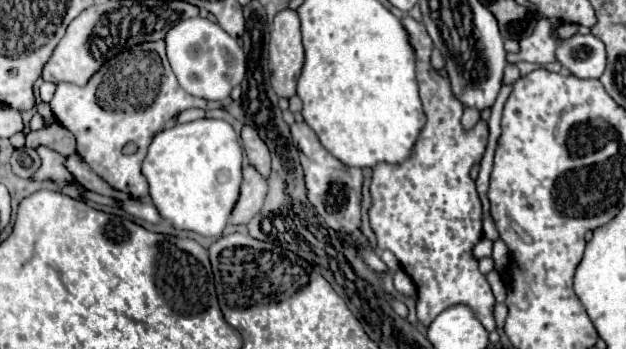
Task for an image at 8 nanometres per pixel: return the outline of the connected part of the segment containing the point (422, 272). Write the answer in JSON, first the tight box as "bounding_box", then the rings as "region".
{"bounding_box":[368,17,496,331],"region":[[[404,17],[402,19],[410,43],[416,51],[416,79],[420,85],[420,99],[426,111],[426,127],[420,131],[414,155],[406,159],[402,165],[388,165],[380,163],[374,167],[370,195],[372,195],[372,207],[368,211],[370,227],[376,235],[376,247],[388,249],[396,255],[402,269],[412,277],[416,289],[418,289],[418,301],[416,301],[416,315],[418,321],[428,327],[436,315],[440,315],[444,309],[464,303],[470,305],[476,313],[480,313],[480,323],[494,331],[494,305],[496,299],[492,295],[492,289],[486,281],[486,277],[478,271],[478,259],[472,255],[474,245],[482,239],[482,205],[474,187],[474,179],[470,177],[470,169],[474,165],[480,165],[480,159],[486,151],[486,139],[488,139],[488,123],[478,121],[472,129],[464,129],[460,119],[464,113],[464,105],[450,93],[450,81],[438,75],[438,71],[430,65],[430,53],[434,49],[434,43],[430,41],[430,35],[426,33],[424,23]]]}

